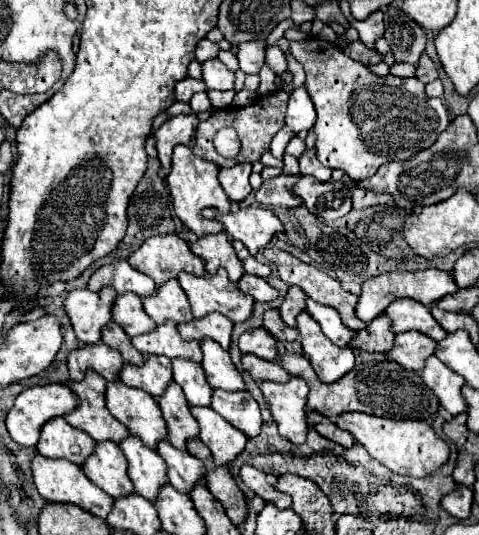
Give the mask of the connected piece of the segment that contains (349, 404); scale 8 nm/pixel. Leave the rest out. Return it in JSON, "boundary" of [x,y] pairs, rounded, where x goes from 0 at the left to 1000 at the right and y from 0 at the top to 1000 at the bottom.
{"boundary":[[[595,658],[582,665],[582,680],[608,699],[624,703],[641,714],[645,721],[645,744],[641,759],[691,785],[699,785],[712,770],[766,770],[766,774],[787,774],[804,781],[875,781],[875,785],[900,785],[912,774],[916,751],[904,740],[904,733],[891,736],[891,725],[879,718],[875,695],[858,695],[825,680],[820,673],[804,677],[770,677],[762,688],[737,688],[724,695],[712,710],[695,718],[678,718],[662,707],[653,695],[653,684],[645,673],[628,662],[616,658]]]}

